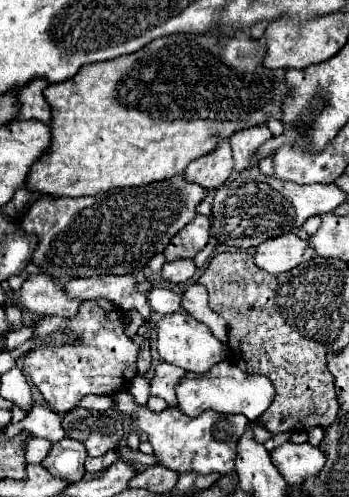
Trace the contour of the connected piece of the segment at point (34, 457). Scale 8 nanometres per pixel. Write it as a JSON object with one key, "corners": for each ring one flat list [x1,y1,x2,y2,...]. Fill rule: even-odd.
{"corners":[[38,437,28,439,28,443,26,443,26,459,28,459,28,463,42,463,42,459,48,457,50,449,52,449,52,443,46,441,46,439,38,439]]}

